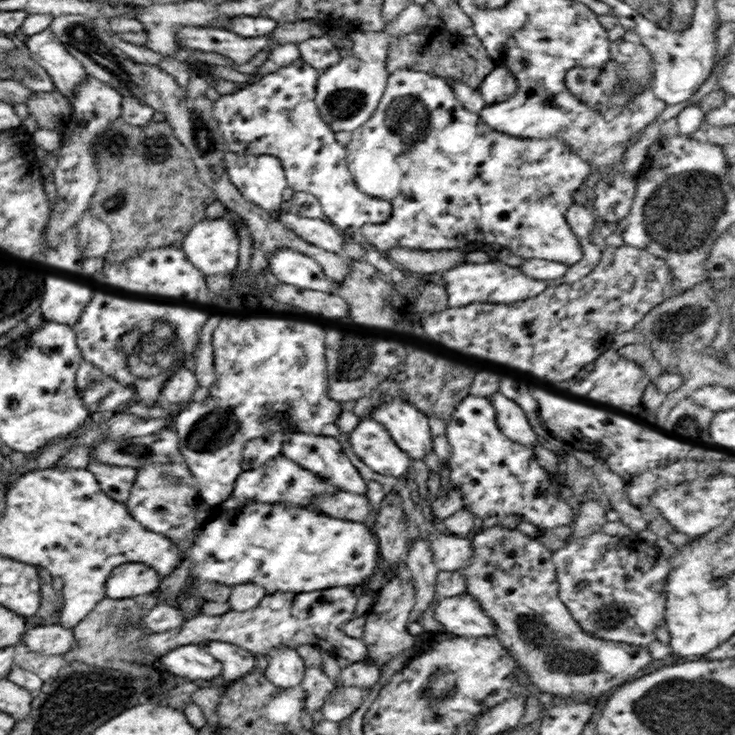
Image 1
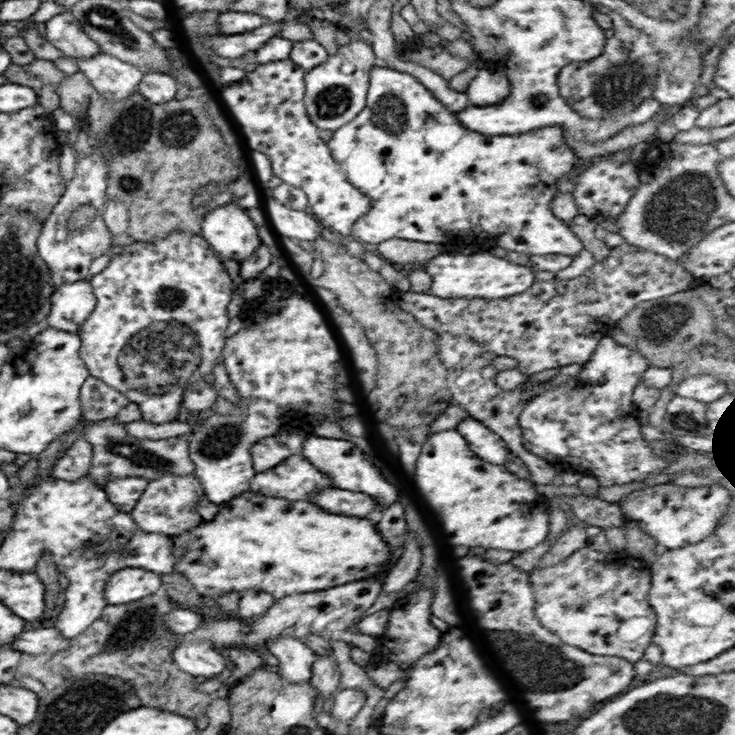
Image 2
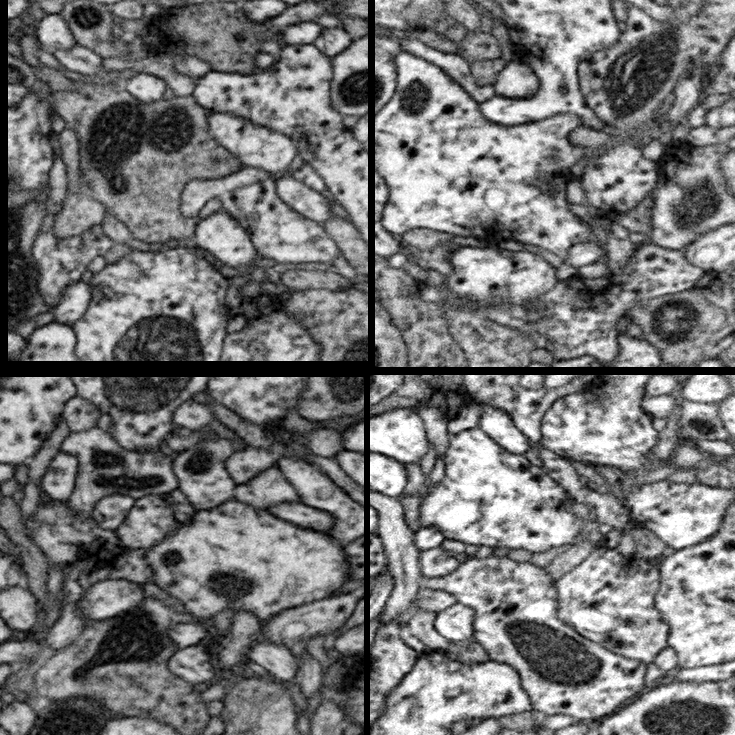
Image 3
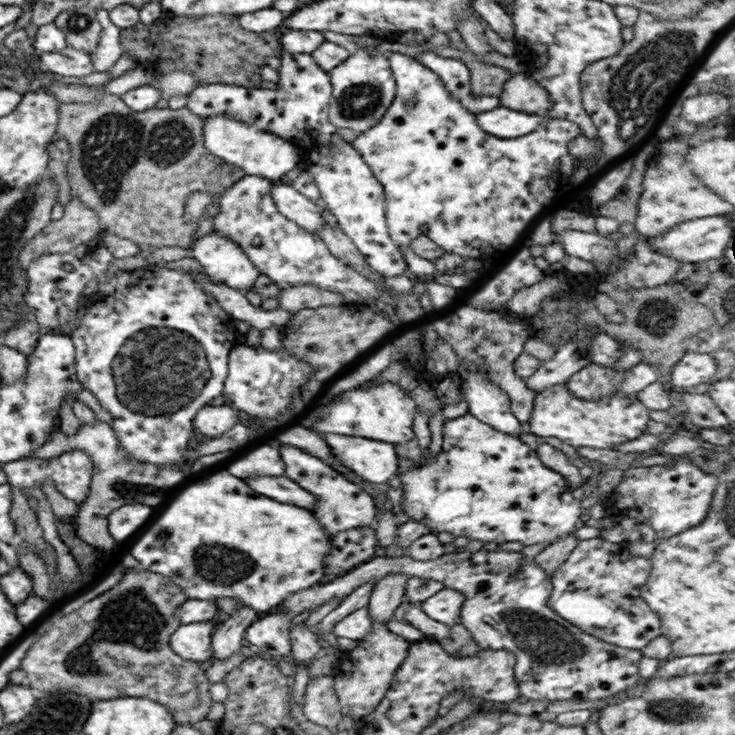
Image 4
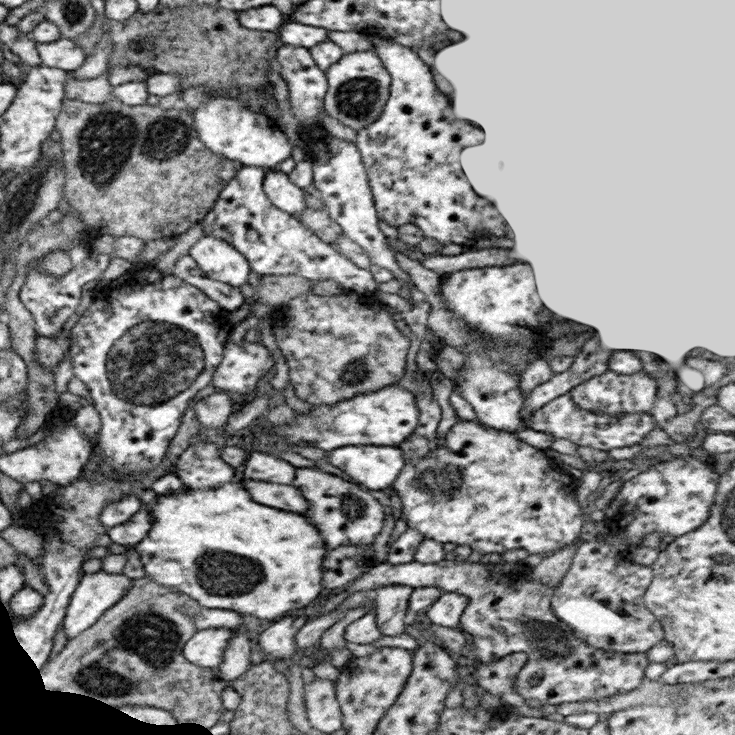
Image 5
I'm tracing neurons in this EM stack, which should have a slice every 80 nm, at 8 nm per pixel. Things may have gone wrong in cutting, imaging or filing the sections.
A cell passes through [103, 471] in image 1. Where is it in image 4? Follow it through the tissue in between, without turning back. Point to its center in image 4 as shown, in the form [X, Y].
[125, 521]

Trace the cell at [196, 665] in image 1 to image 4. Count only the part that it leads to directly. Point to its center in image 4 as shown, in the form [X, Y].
[193, 643]

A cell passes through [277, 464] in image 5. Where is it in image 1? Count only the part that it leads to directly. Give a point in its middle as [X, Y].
[279, 482]

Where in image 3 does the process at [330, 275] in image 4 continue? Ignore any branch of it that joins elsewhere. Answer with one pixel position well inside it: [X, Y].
[250, 195]

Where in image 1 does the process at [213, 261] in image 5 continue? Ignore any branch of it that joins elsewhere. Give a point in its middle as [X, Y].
[213, 247]

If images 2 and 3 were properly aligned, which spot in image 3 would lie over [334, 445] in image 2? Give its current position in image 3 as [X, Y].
[308, 464]

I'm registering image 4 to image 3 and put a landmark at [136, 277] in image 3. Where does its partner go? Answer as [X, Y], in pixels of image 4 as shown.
[133, 289]

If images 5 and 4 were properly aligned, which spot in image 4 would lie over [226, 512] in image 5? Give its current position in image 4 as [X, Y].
[214, 498]

